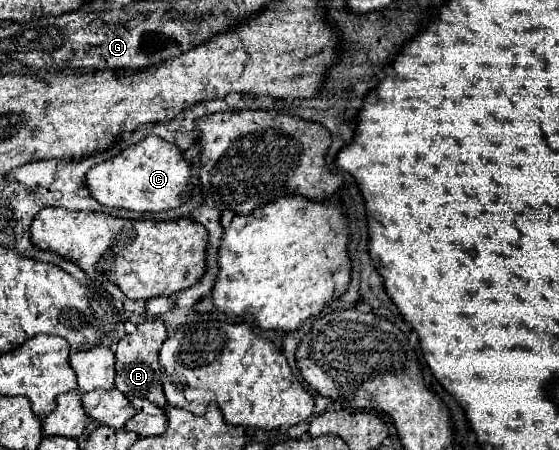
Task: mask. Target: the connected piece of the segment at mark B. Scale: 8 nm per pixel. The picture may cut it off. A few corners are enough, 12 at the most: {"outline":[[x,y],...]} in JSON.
{"outline":[[163,319],[117,343],[115,387],[167,407],[159,349]]}

